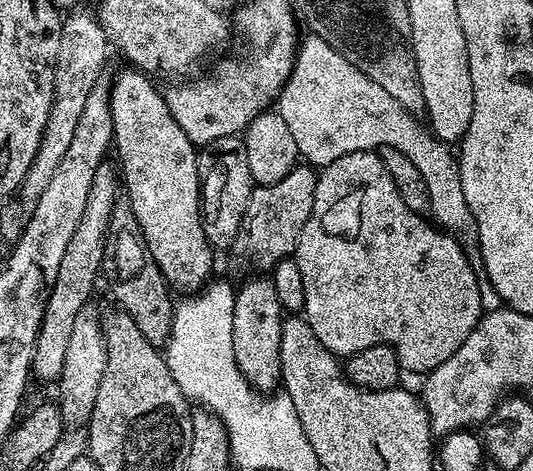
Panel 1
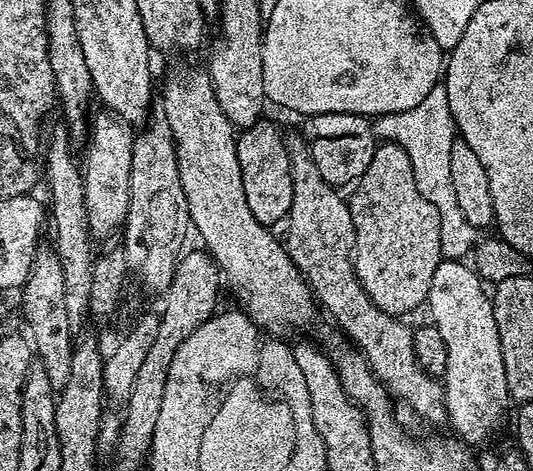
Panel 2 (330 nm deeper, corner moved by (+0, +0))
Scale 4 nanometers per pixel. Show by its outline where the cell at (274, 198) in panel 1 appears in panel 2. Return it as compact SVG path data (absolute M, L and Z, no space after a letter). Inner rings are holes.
M318 114L309 116L303 121L302 135L308 142L308 155L312 157L314 166L318 166L318 171L322 173L322 178L333 186L340 184L351 185L360 179L360 175L370 166L370 158L374 158L378 137L374 131L373 125L367 116L355 116L354 114Z

